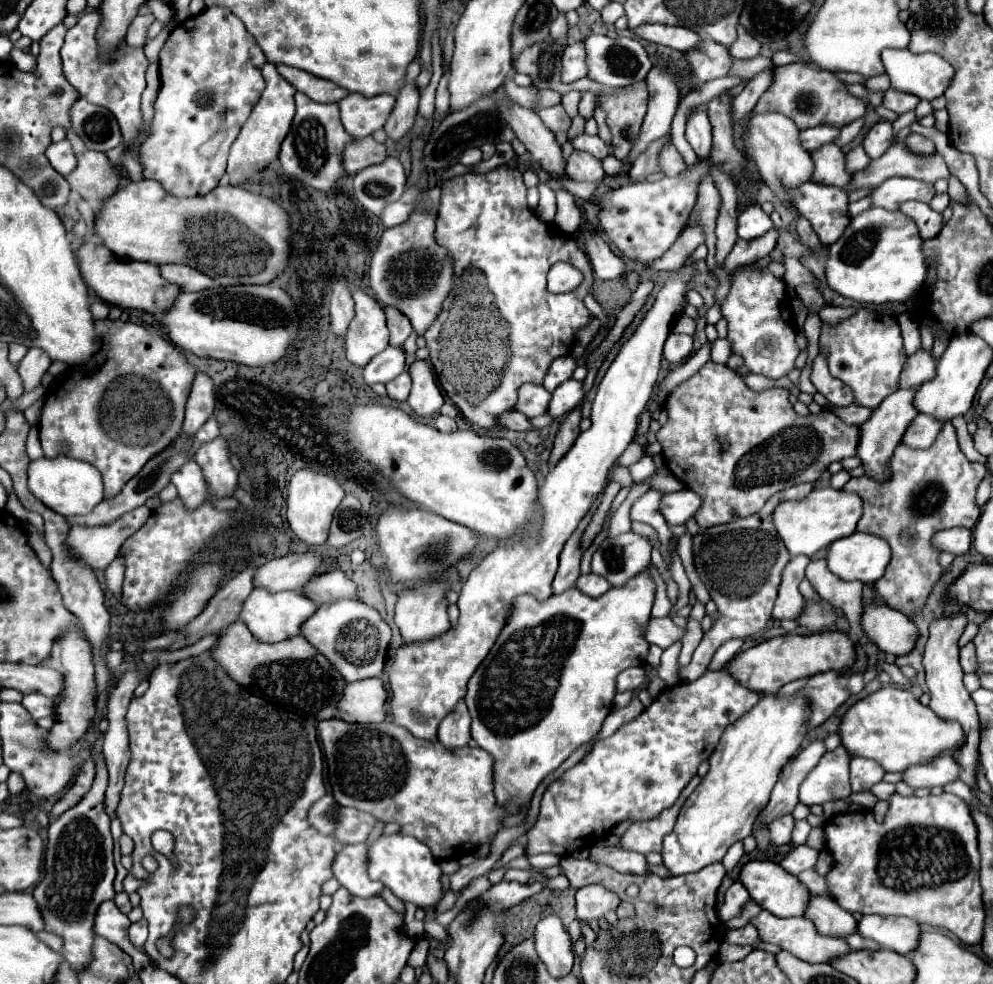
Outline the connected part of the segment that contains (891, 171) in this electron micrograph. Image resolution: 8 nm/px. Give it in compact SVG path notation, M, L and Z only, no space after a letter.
M896 143L880 159L870 161L866 169L854 173L852 183L846 187L846 191L850 193L862 187L878 187L890 177L914 177L934 183L936 179L950 179L950 171L942 155L914 155L906 149L904 143Z

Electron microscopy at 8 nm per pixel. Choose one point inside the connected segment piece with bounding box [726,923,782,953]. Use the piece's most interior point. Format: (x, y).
(747, 935)

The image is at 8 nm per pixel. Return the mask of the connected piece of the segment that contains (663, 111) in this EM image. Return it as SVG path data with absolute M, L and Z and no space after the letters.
M654 67L648 77L648 91L650 91L650 103L646 119L640 127L640 135L636 141L636 147L632 155L624 161L626 169L632 167L636 157L654 141L660 137L670 135L670 123L674 119L676 107L678 107L678 77L670 75L664 67Z

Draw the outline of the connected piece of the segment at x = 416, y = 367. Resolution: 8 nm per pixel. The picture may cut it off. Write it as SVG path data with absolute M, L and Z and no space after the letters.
M414 359L408 367L408 373L412 377L412 391L408 397L408 405L420 417L436 415L444 403L444 395L440 391L430 361Z

